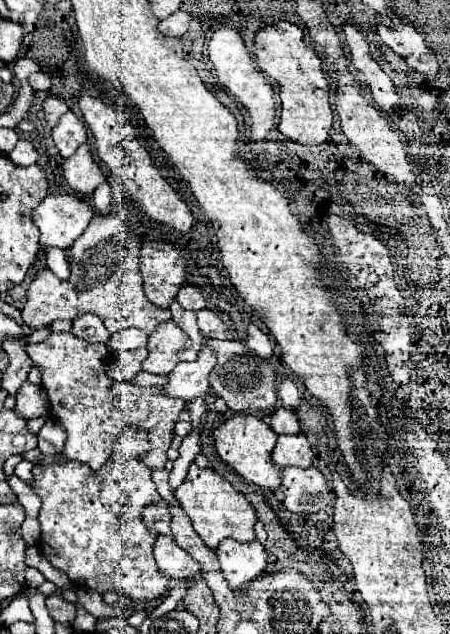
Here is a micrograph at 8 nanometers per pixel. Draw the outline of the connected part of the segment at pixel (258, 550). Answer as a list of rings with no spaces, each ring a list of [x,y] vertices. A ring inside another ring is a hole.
[[[225,540],[217,548],[217,560],[221,564],[221,572],[227,584],[233,590],[253,582],[257,576],[265,574],[265,548],[261,542],[241,544],[237,540]]]

